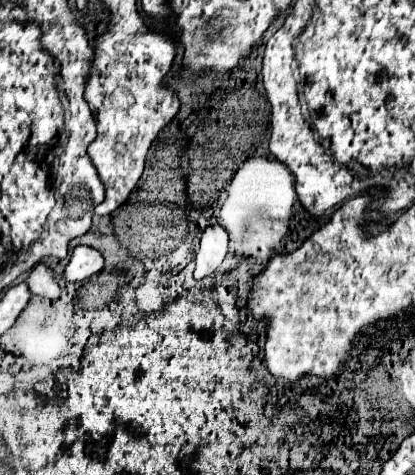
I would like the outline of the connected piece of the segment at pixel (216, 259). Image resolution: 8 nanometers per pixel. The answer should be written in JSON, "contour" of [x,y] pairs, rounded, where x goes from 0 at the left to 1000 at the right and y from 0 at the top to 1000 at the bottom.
{"contour":[[[501,474],[482,503],[482,524],[472,533],[467,587],[492,587],[516,575],[549,533],[549,491],[530,474]]]}

